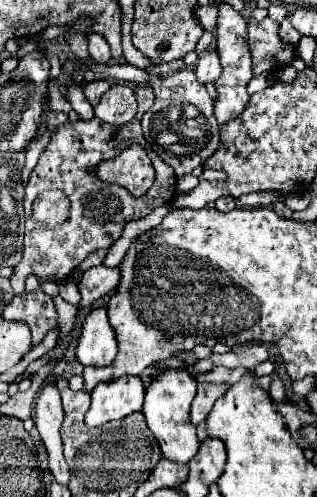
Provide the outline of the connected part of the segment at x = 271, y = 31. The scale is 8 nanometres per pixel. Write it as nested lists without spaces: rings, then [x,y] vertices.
[[[265,17],[263,21],[249,21],[249,49],[253,55],[253,73],[275,71],[291,63],[295,57],[295,47],[283,45],[279,39],[279,23]]]

